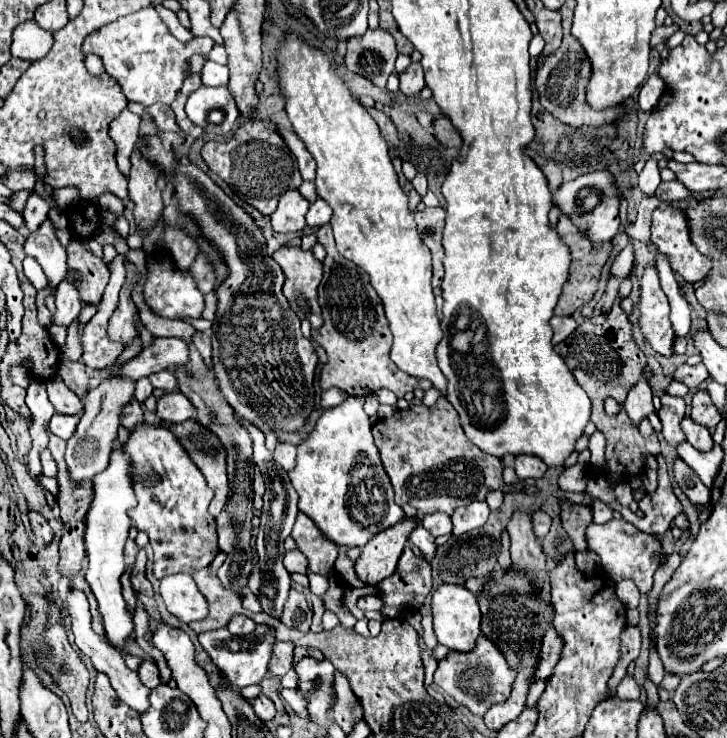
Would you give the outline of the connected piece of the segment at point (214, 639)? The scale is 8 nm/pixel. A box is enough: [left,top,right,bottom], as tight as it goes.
[198,624,276,688]

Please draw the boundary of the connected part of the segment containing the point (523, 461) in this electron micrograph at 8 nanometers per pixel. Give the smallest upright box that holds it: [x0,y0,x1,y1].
[514,454,546,478]

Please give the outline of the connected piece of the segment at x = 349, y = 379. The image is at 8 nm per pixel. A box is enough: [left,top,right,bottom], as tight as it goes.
[312,224,432,398]

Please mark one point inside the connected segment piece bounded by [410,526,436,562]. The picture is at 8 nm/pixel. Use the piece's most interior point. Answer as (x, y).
(421, 538)

